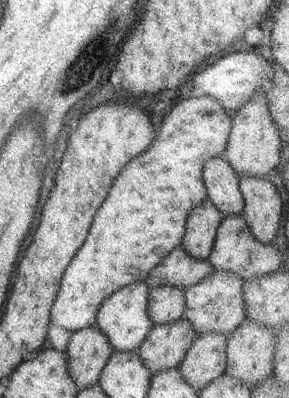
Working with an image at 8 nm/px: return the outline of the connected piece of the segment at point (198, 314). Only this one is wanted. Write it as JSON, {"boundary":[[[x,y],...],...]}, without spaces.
{"boundary":[[[221,270],[214,271],[198,284],[184,288],[185,313],[183,318],[191,323],[197,335],[209,332],[229,334],[246,321],[247,314],[245,314],[245,300],[243,300],[244,280],[234,273]]]}

